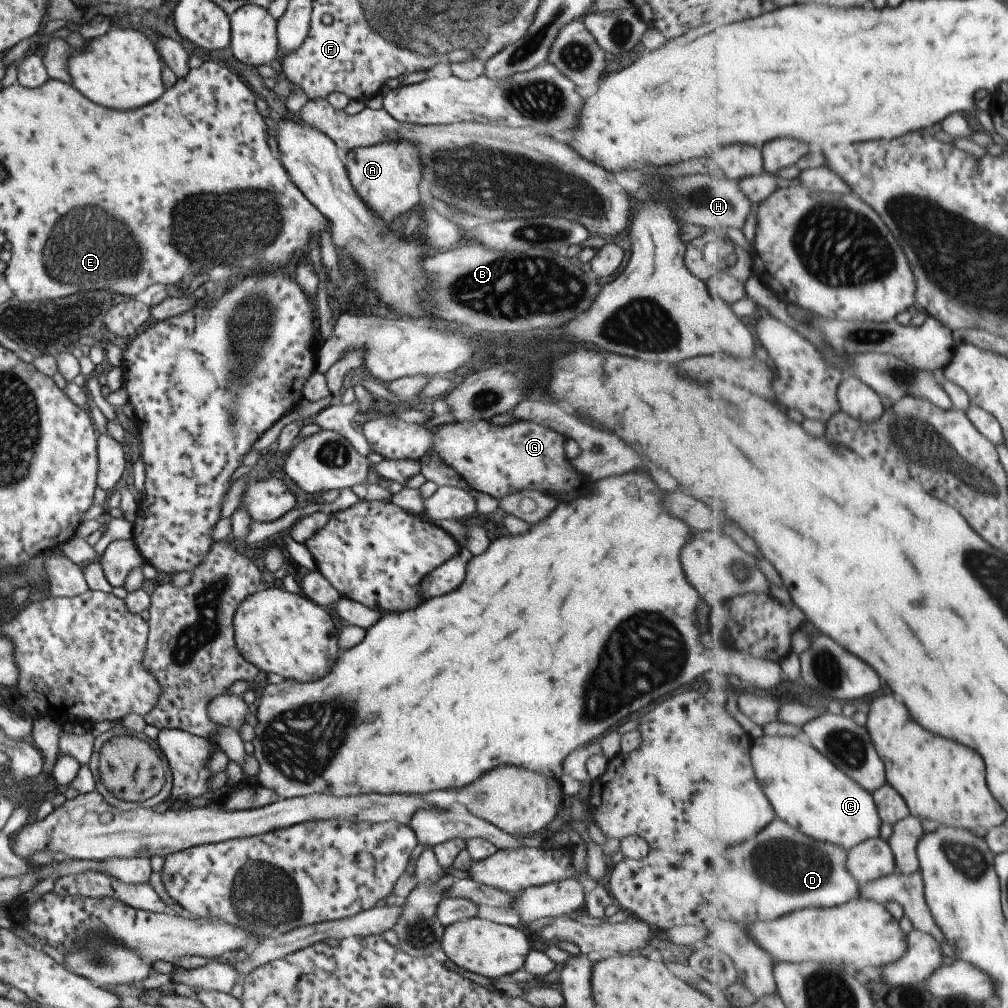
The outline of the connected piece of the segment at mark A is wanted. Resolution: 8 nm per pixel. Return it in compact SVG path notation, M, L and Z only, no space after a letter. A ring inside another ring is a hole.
M400 139L401 142L381 143L373 148L354 148L342 153L343 165L355 186L355 192L371 206L377 214L383 214L387 222L395 220L399 214L407 212L419 202L419 180L421 172L416 150L409 141Z

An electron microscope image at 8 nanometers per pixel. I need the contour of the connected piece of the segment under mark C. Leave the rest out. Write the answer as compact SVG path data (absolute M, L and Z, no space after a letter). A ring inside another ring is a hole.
M788 734L755 737L750 759L763 792L775 806L776 816L788 825L848 851L870 838L881 837L883 819L873 794L835 766L811 741Z

